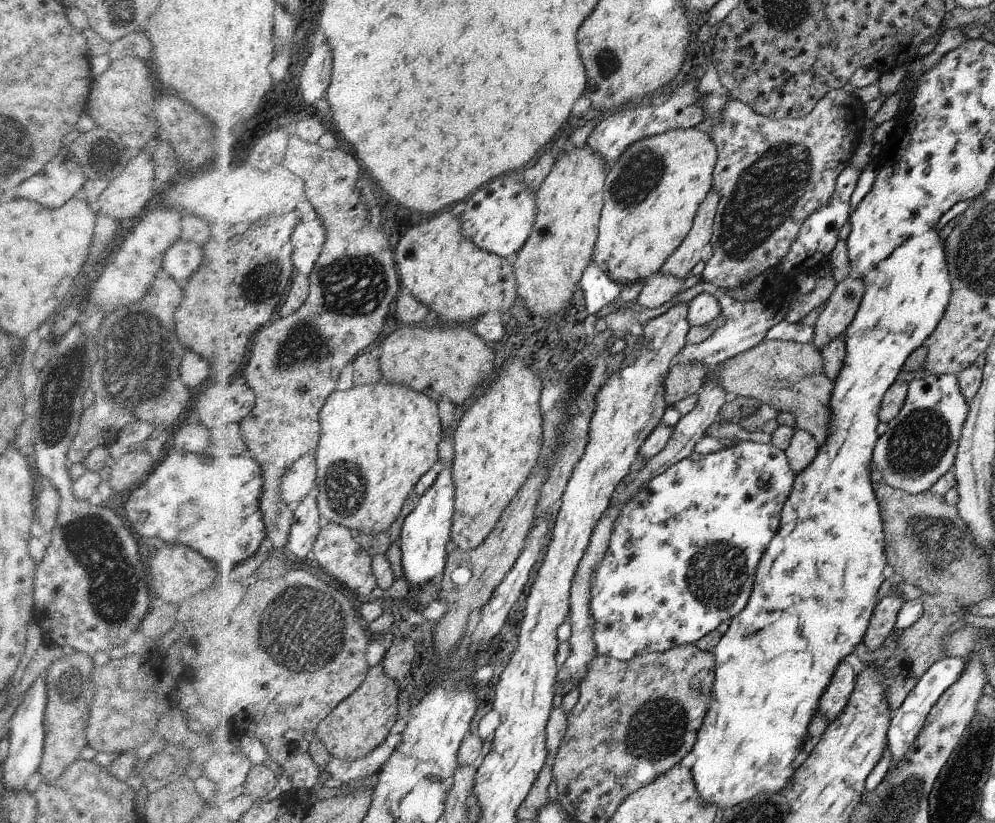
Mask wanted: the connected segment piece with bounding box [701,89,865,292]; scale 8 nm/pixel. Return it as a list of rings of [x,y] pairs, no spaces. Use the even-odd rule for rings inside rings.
[[[841,89],[830,91],[817,103],[817,106],[813,108],[809,115],[798,118],[774,119],[773,117],[754,112],[750,105],[744,104],[742,101],[730,99],[727,102],[726,111],[721,112],[720,124],[712,127],[710,132],[710,136],[716,142],[719,152],[717,163],[715,164],[716,177],[713,179],[713,188],[720,193],[721,198],[717,206],[716,222],[713,224],[713,238],[709,240],[712,246],[712,257],[705,262],[705,268],[701,273],[704,282],[710,282],[710,284],[717,286],[718,290],[726,292],[748,284],[751,279],[765,272],[768,268],[775,269],[781,264],[782,258],[789,254],[790,247],[796,242],[805,220],[819,208],[824,208],[827,204],[830,204],[833,199],[837,178],[850,165],[850,158],[852,158],[860,140],[862,140],[860,132],[862,132],[862,124],[864,124],[864,107],[862,100],[855,94],[844,92]]]

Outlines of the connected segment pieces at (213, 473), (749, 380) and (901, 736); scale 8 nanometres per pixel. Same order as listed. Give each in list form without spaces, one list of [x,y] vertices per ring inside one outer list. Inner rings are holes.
[[[204,453],[166,454],[142,485],[126,496],[126,516],[132,528],[144,538],[162,538],[172,544],[186,544],[208,560],[244,566],[260,550],[267,524],[260,500],[267,486],[265,472],[250,453],[230,457],[209,457]],[[252,516],[256,526],[246,522]],[[246,534],[254,534],[254,546],[246,546]]]
[[[769,335],[760,344],[710,368],[708,375],[725,388],[729,397],[753,397],[778,412],[793,414],[797,427],[808,431],[819,446],[825,443],[829,435],[829,400],[834,383],[825,373],[821,351],[814,341],[799,343]]]
[[[944,657],[936,661],[919,678],[915,687],[902,703],[902,706],[893,712],[892,722],[888,732],[889,747],[893,754],[889,770],[895,767],[899,760],[904,758],[909,746],[914,742],[916,736],[918,736],[919,730],[924,726],[925,716],[928,714],[931,706],[934,706],[940,695],[959,679],[959,676],[964,672],[966,662],[965,657]]]

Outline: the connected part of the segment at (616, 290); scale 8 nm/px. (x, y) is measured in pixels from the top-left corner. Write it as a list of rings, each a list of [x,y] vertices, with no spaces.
[[[594,262],[586,268],[579,286],[583,292],[588,315],[596,315],[606,304],[610,306],[620,304],[618,295],[622,291],[622,286],[606,276],[606,273]]]

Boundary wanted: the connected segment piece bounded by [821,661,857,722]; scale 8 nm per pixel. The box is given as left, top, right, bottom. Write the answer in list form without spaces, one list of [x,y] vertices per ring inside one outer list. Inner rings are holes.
[[[842,661],[830,682],[830,692],[826,692],[826,700],[822,700],[822,714],[829,722],[840,716],[849,702],[852,691],[856,686],[857,675],[850,662]]]

